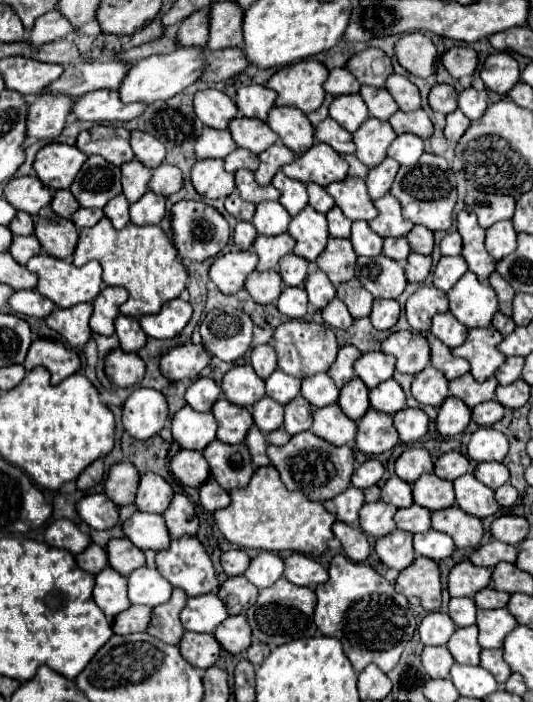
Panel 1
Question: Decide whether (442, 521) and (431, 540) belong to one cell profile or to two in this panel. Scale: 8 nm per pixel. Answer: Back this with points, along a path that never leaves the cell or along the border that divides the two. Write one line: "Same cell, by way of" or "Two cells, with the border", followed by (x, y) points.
Two cells, with the border (431, 529), (441, 531), (442, 533), (446, 533), (446, 535), (452, 537), (455, 543), (455, 548)

